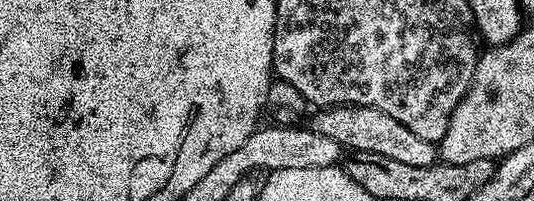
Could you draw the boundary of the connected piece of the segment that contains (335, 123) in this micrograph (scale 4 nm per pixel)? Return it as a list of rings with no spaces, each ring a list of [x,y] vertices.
[[[326,106],[318,109],[316,113],[311,122],[312,129],[320,130],[323,136],[331,136],[331,140],[340,143],[348,151],[387,156],[391,160],[399,160],[399,164],[412,166],[432,166],[438,161],[439,154],[434,143],[423,140],[423,136],[415,136],[415,132],[407,128],[407,124],[399,124],[395,116],[387,116],[387,112],[379,112],[379,108]]]

